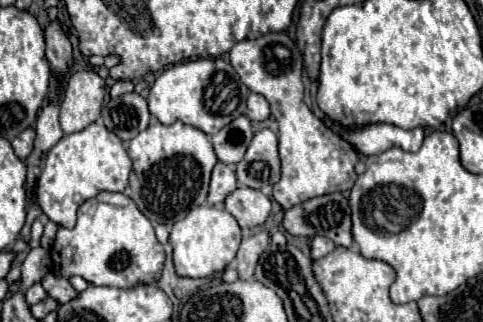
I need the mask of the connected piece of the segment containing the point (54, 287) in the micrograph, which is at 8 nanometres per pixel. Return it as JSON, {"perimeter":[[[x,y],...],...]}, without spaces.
{"perimeter":[[[47,274],[43,278],[43,286],[47,288],[49,296],[59,300],[59,304],[65,304],[65,302],[71,302],[73,298],[79,296],[79,292],[69,284],[67,278],[61,278],[61,276],[55,276],[55,274]]]}

